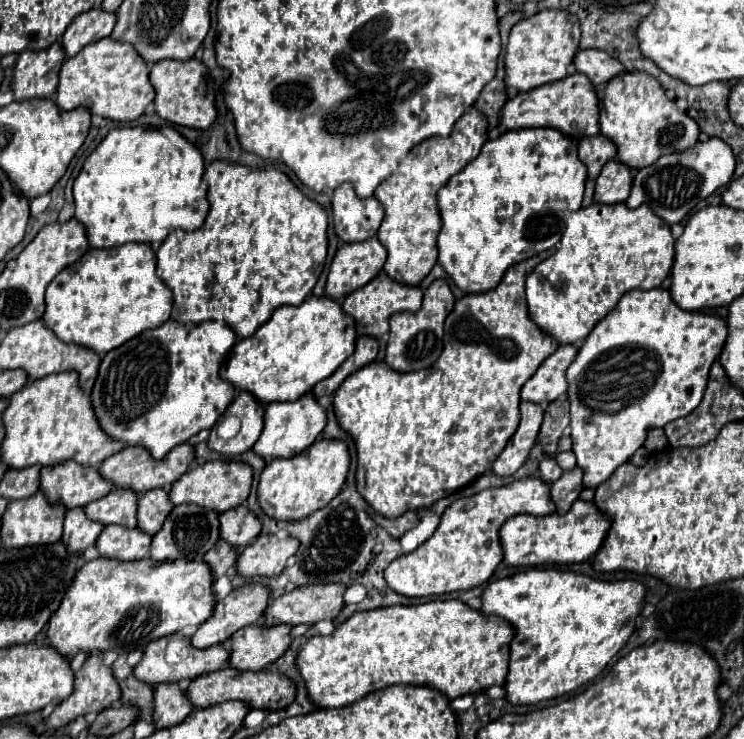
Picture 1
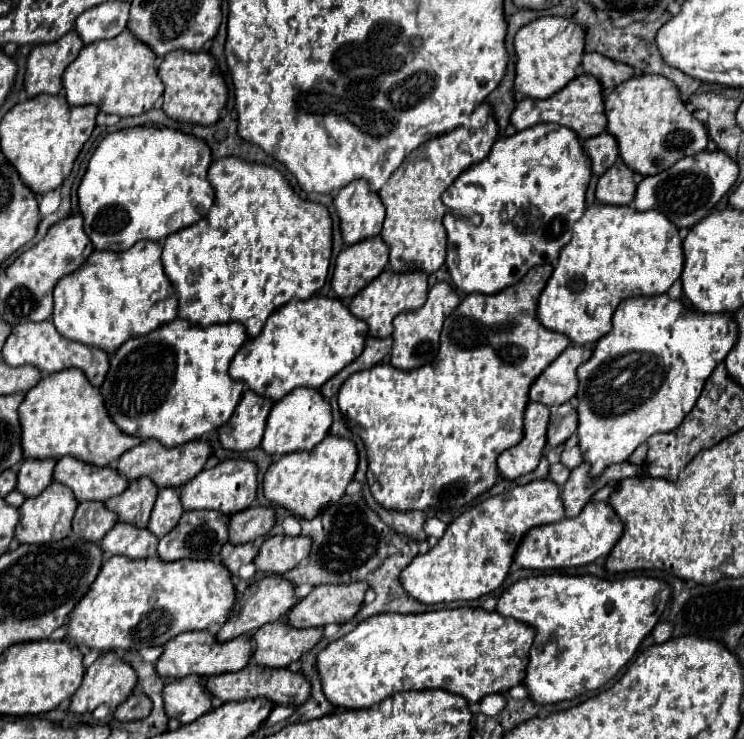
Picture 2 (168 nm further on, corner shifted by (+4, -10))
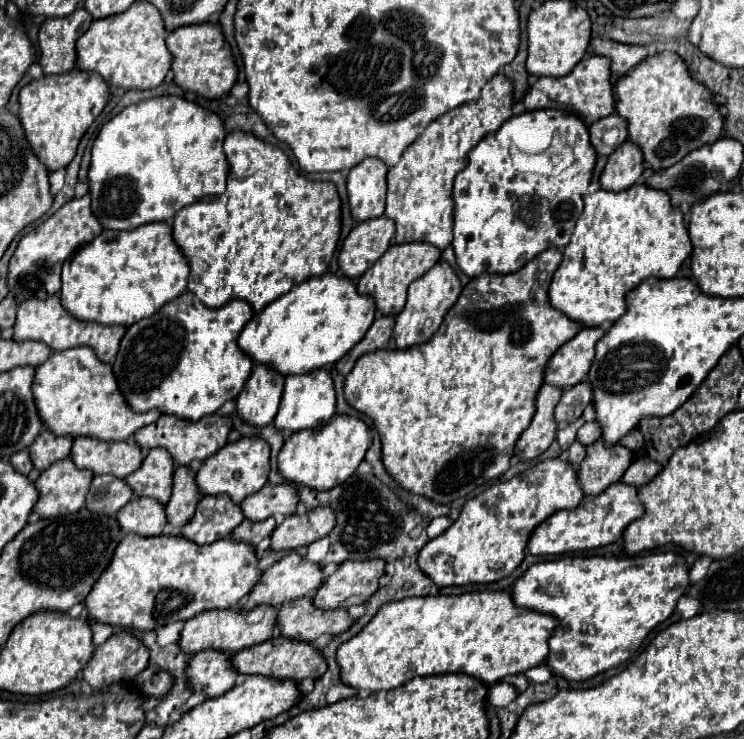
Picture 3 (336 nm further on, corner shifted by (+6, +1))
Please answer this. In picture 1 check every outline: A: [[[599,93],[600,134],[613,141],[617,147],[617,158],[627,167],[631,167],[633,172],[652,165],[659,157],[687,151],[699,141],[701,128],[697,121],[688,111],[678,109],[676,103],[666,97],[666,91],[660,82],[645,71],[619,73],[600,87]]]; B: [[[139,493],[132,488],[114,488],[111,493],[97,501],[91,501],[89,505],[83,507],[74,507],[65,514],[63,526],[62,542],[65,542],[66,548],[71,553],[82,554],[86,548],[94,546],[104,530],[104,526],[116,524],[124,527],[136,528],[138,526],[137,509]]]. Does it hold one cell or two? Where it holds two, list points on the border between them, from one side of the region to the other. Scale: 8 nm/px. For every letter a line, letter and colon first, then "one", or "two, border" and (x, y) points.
A: one
B: two, border (85, 508), (84, 512), (90, 518), (104, 525)

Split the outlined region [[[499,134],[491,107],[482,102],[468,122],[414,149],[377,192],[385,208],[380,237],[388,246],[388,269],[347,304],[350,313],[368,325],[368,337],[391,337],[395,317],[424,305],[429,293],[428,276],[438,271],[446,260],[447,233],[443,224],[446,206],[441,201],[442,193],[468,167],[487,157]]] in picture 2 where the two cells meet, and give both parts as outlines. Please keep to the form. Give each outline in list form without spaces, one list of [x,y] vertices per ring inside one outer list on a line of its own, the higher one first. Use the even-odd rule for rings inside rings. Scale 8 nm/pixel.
[[[482,102],[474,109],[468,122],[414,149],[377,192],[385,208],[380,237],[388,246],[388,269],[391,272],[419,272],[430,276],[445,264],[447,233],[443,218],[446,206],[441,201],[442,193],[468,167],[487,157],[499,134],[491,107]]]
[[[387,269],[380,273],[365,289],[362,289],[347,304],[354,317],[364,321],[368,325],[368,337],[385,339],[393,333],[392,322],[400,313],[414,311],[424,305],[428,288],[428,276],[423,273],[413,272],[396,274]]]

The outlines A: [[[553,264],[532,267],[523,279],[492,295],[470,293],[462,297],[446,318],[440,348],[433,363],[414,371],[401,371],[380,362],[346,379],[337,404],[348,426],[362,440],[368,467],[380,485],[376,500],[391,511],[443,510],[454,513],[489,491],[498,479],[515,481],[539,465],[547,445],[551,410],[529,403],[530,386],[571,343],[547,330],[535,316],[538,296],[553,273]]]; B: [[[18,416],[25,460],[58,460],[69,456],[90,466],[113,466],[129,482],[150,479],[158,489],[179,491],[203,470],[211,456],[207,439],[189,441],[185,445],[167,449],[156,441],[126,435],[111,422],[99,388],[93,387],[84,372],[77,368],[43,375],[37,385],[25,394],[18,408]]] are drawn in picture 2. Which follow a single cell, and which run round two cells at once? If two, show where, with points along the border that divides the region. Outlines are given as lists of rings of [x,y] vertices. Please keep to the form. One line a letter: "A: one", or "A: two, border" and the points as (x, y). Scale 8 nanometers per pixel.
A: two, border (529, 403), (524, 409), (521, 438), (513, 447), (504, 450), (496, 459), (499, 477)
B: two, border (143, 440), (126, 450), (117, 459), (114, 466)

